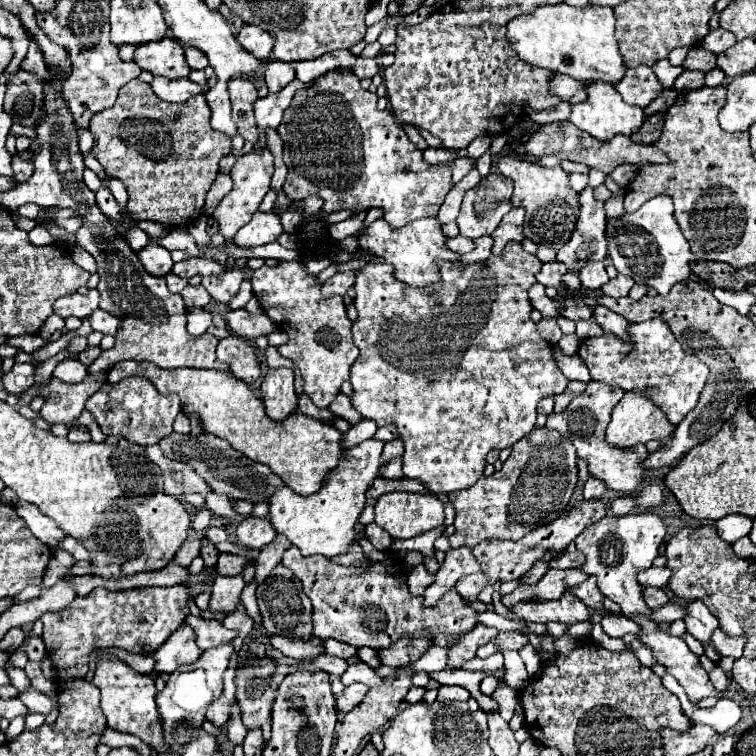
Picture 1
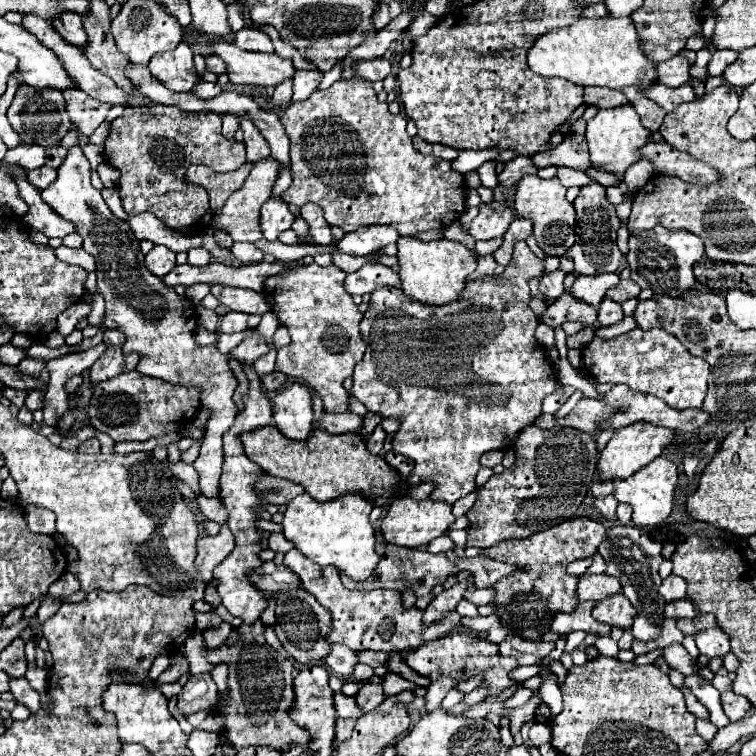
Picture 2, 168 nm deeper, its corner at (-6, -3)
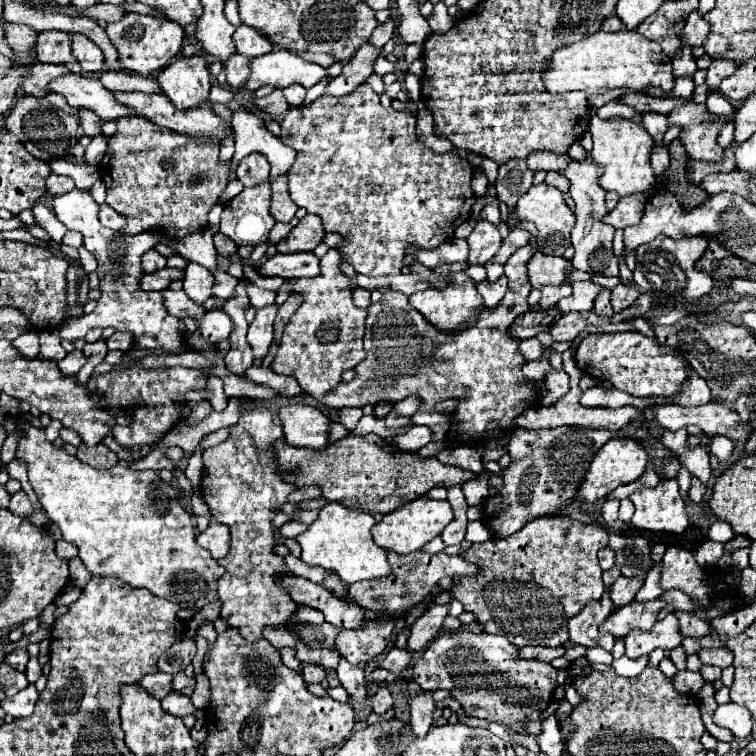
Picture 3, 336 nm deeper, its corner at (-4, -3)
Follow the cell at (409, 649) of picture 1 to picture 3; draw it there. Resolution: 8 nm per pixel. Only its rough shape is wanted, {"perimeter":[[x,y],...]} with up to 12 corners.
{"perimeter":[[450,631],[412,667],[468,717],[538,739],[558,669]]}

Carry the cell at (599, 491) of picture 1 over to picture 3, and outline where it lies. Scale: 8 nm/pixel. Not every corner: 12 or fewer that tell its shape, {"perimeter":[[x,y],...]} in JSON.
{"perimeter":[[608,499],[602,517],[610,529],[622,531],[626,523],[618,519],[618,499]]}

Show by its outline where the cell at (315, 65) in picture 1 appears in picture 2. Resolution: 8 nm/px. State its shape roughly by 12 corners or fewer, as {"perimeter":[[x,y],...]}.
{"perimeter":[[318,69],[294,73],[292,101],[308,99],[324,73]]}

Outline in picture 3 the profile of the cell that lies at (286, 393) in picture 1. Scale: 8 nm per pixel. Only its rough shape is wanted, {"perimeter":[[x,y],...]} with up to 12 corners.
{"perimeter":[[296,403],[280,409],[292,447],[326,449],[332,419]]}

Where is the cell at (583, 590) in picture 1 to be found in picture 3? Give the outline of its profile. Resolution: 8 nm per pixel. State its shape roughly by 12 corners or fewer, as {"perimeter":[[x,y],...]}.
{"perimeter":[[628,603],[602,623],[602,633],[622,639],[632,629],[648,631],[666,603]]}

